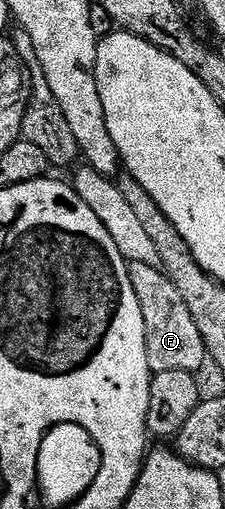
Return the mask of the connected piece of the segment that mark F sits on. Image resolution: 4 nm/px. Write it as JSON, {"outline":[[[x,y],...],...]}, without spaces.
{"outline":[[[135,263],[130,269],[130,284],[138,296],[142,308],[142,320],[146,324],[146,360],[153,368],[192,368],[196,358],[200,362],[209,361],[208,350],[204,347],[202,332],[186,308],[186,300],[174,288],[174,284],[160,266],[147,266],[146,263]]]}

